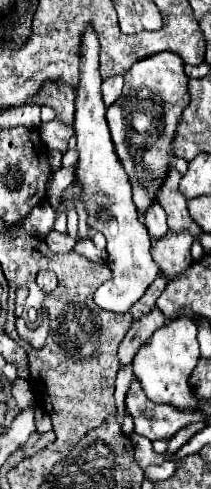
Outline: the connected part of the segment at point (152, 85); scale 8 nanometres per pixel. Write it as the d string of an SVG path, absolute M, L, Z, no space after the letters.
M161 52L133 64L133 68L125 74L123 94L107 108L107 122L111 128L111 138L121 158L121 164L131 180L133 204L137 206L139 216L143 216L151 208L151 204L157 200L157 192L161 190L161 184L167 178L171 160L175 158L171 146L177 134L177 126L181 122L181 114L187 106L189 106L189 76L185 74L185 64L181 62L181 58L177 58L177 54Z

